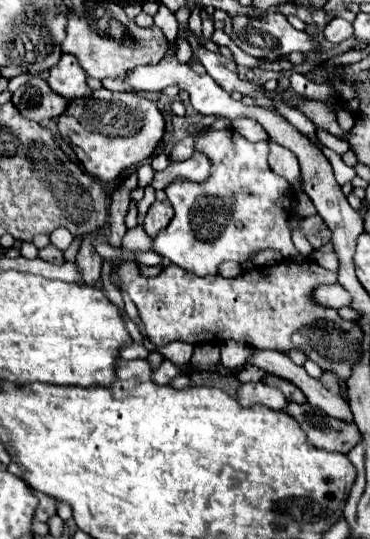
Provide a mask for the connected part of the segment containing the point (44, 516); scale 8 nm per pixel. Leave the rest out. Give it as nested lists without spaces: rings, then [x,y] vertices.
[[[34,493],[38,497],[38,509],[36,509],[36,519],[38,521],[48,521],[50,517],[56,515],[56,501],[50,495],[42,495],[42,493]]]

